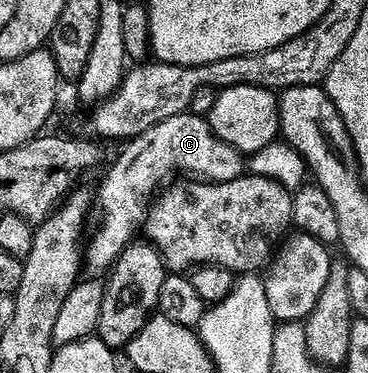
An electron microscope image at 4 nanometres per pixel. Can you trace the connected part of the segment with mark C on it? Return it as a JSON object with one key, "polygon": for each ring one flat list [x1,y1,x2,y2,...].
{"polygon":[[191,111,183,113,182,115,178,115,174,119,166,119,162,123,158,123,154,127,150,127,150,131,146,131,140,137,133,137,131,141,127,142,124,154,121,155,120,159,117,161,116,166,113,167,112,170,108,173,108,178,104,181,104,186,100,189,100,201,98,197,98,213,100,209,100,226,96,229,96,234,91,237,86,245,86,265,93,269,96,273,104,273,107,274,109,270,111,270,112,266,116,264,118,258,120,258,123,253,126,252,128,246,133,244,137,240,138,234,143,230,144,221,148,217,148,211,152,208,158,194,173,180,171,179,175,173,184,173,180,175,187,175,192,179,203,179,205,181,233,181,234,179,238,179,239,177,245,176,246,173,246,157,245,154,240,153,234,147,230,147,226,143,218,140,212,128,208,125,207,120,203,117,195,117]]}

